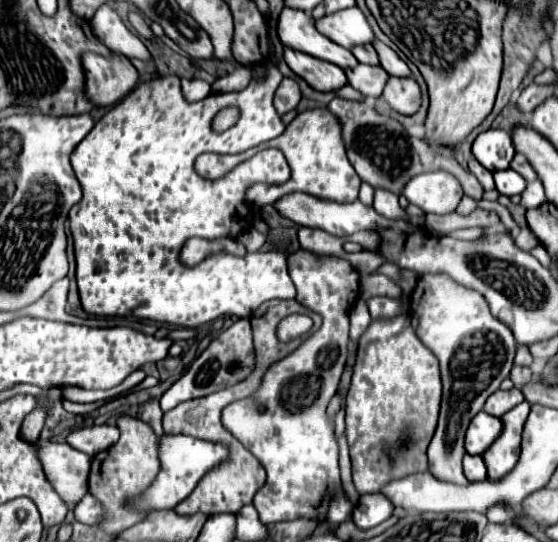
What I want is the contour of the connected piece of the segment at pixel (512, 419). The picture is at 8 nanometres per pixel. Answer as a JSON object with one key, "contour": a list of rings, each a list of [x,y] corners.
{"contour":[[[522,402],[514,410],[506,412],[500,418],[504,430],[492,442],[492,446],[486,450],[486,454],[482,454],[482,458],[484,458],[484,462],[488,466],[488,478],[490,480],[502,478],[518,462],[518,456],[520,456],[520,434],[522,434],[522,426],[524,426],[524,422],[528,418],[528,412],[530,412],[530,404]]]}

